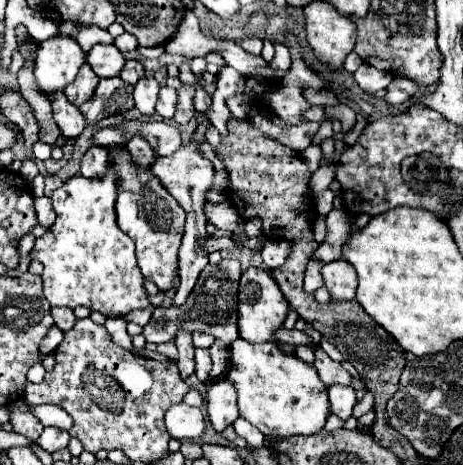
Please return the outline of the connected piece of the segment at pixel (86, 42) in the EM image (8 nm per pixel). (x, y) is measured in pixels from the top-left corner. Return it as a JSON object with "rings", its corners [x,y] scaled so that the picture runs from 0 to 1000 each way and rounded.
{"rings":[[[136,47],[132,65],[153,73],[179,112],[192,112],[192,103],[205,95],[240,95],[244,90],[244,77],[214,56],[166,56],[162,47]]]}

